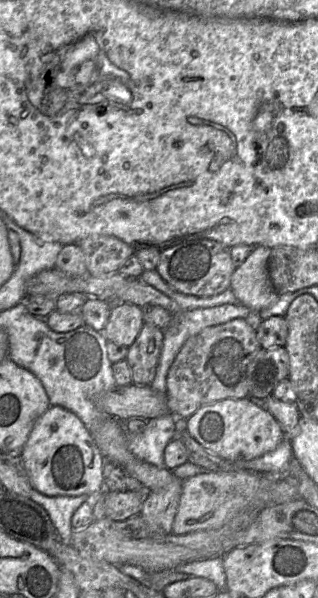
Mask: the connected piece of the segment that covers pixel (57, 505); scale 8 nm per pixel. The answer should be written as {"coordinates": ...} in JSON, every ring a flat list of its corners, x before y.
{"coordinates":[[33,488,30,498,47,511,61,541,70,545,74,531,71,526,71,518,78,507,90,499,90,496,47,496]]}

